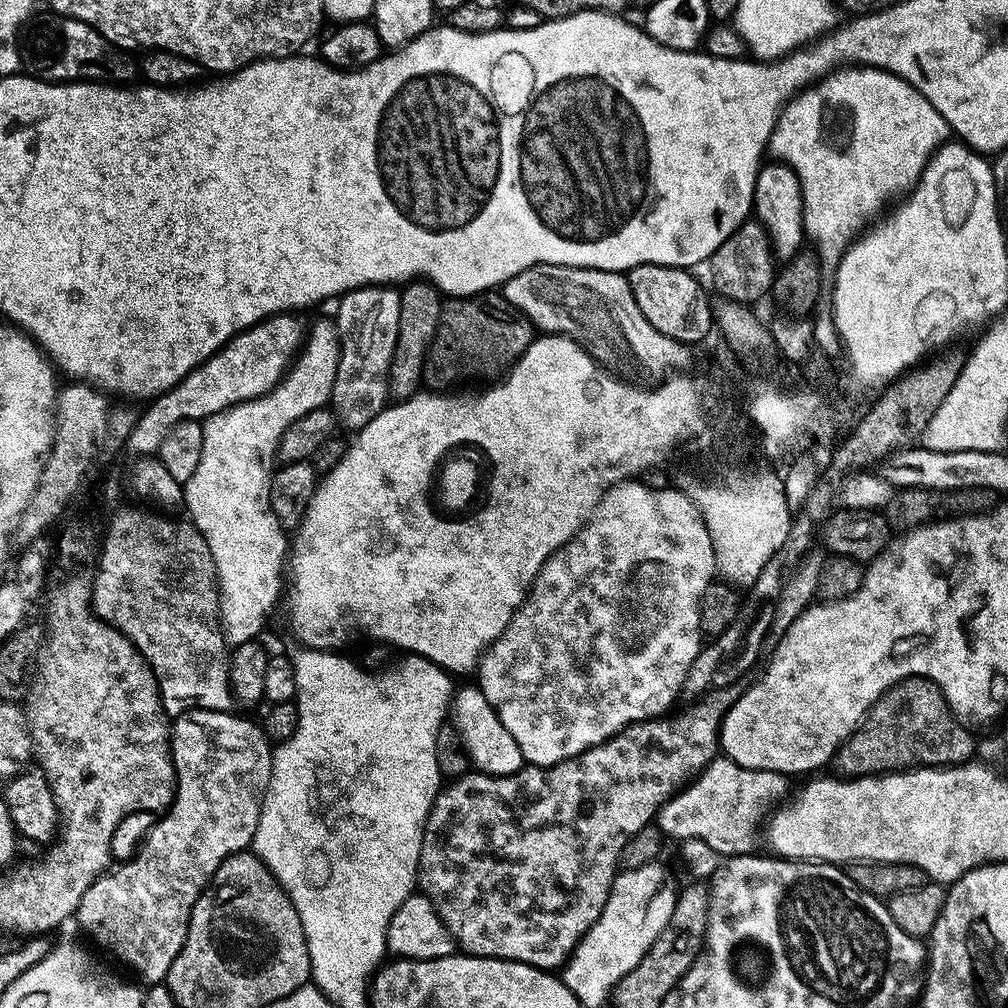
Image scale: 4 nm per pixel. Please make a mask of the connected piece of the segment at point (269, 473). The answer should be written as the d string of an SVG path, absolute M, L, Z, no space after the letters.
M331 319L320 320L313 328L311 325L298 359L274 391L203 421L202 463L198 466L194 478L190 478L186 485L184 498L186 512L192 515L189 516L191 523L195 524L196 529L206 538L210 554L214 554L220 579L220 621L224 626L224 636L233 649L257 643L261 639L260 635L268 624L268 615L285 591L285 581L283 584L280 579L283 576L285 579L286 565L290 560L290 536L278 522L272 509L272 478L278 468L280 443L286 430L290 430L294 422L306 418L306 414L314 414L319 408L328 408L331 405L339 361L340 335L336 325Z

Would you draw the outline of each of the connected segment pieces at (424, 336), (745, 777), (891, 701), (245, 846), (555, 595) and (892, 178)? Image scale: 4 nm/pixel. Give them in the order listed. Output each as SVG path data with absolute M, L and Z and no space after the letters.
M427 282L409 283L400 292L400 301L402 302L402 318L398 326L398 342L394 350L394 361L391 362L391 373L388 375L389 397L396 402L408 400L421 391L426 358L438 334L438 326L445 305L439 290Z
M718 758L661 808L658 827L669 841L701 840L721 858L747 856L757 851L756 830L764 814L773 811L772 804L779 805L785 799L788 784L789 777L776 772L746 770L733 760Z
M914 676L881 698L862 727L836 753L834 768L844 778L883 776L917 768L954 768L977 755L973 729L952 713L944 691L932 680Z
M194 710L175 717L172 760L176 764L176 798L166 815L160 818L165 820L157 822L136 860L102 877L80 903L81 930L98 947L113 952L137 976L137 981L145 980L140 982L148 986L160 986L167 981L170 966L174 966L174 958L178 958L186 942L194 906L213 887L222 865L230 857L249 851L256 843L264 796L272 777L274 744L257 721L255 724L236 715Z
M629 482L613 488L606 497L602 515L593 519L583 532L579 532L561 552L554 553L548 560L536 579L536 585L529 592L528 599L516 612L502 638L489 648L480 662L478 687L486 694L486 702L494 706L498 718L502 718L502 726L514 734L514 742L518 742L518 750L522 750L525 765L552 768L614 739L631 724L639 724L641 720L658 720L669 715L677 707L676 699L681 699L690 670L701 654L700 604L716 575L714 542L711 541L710 530L698 506L683 491L659 492L656 488L647 488L644 482Z
M845 66L801 92L781 112L772 131L770 152L779 163L791 167L800 179L805 233L816 239L823 263L835 266L840 262L841 250L852 247L857 237L885 211L883 208L891 196L903 197L915 189L924 169L949 136L950 129L942 114L914 86L881 68Z

